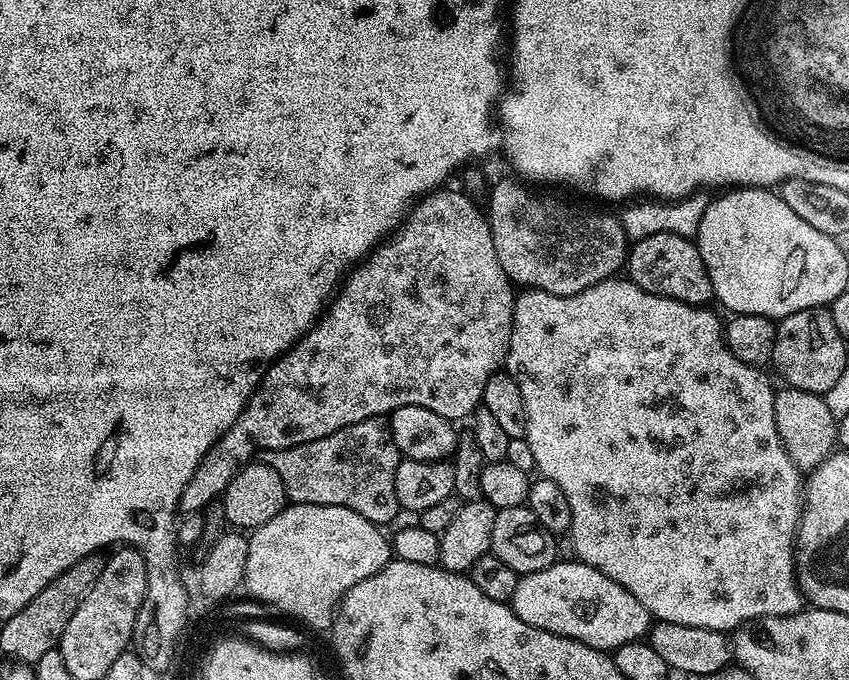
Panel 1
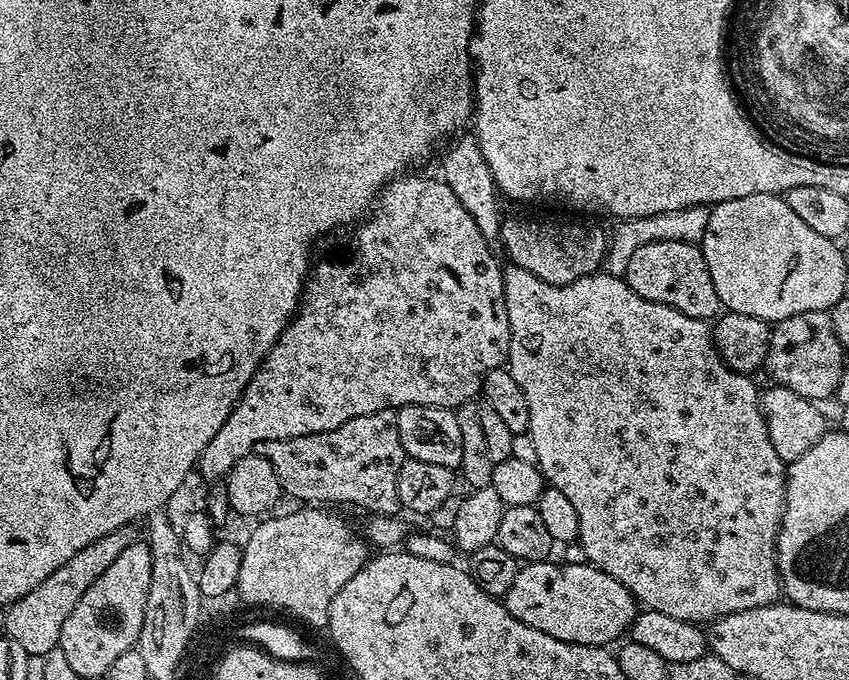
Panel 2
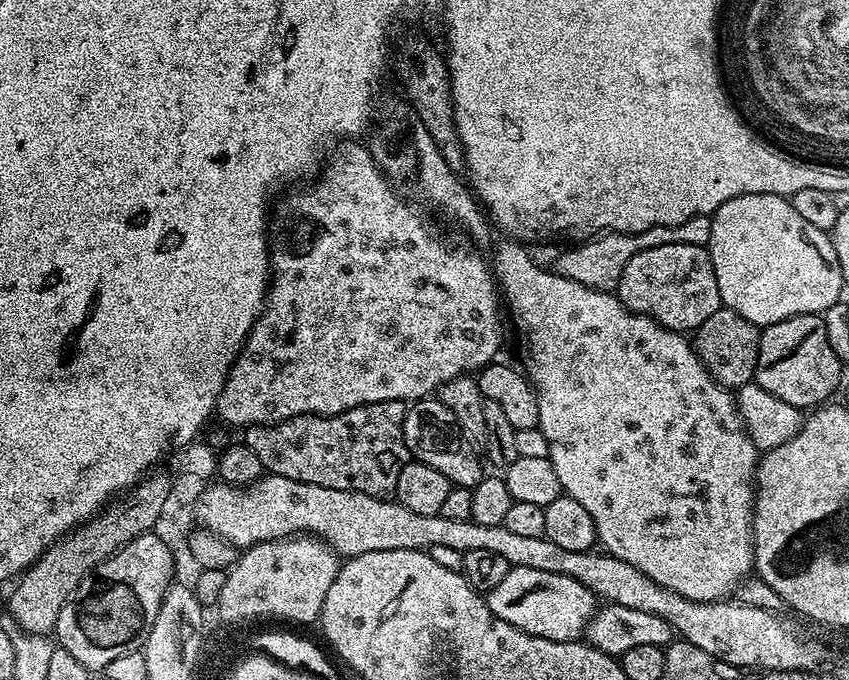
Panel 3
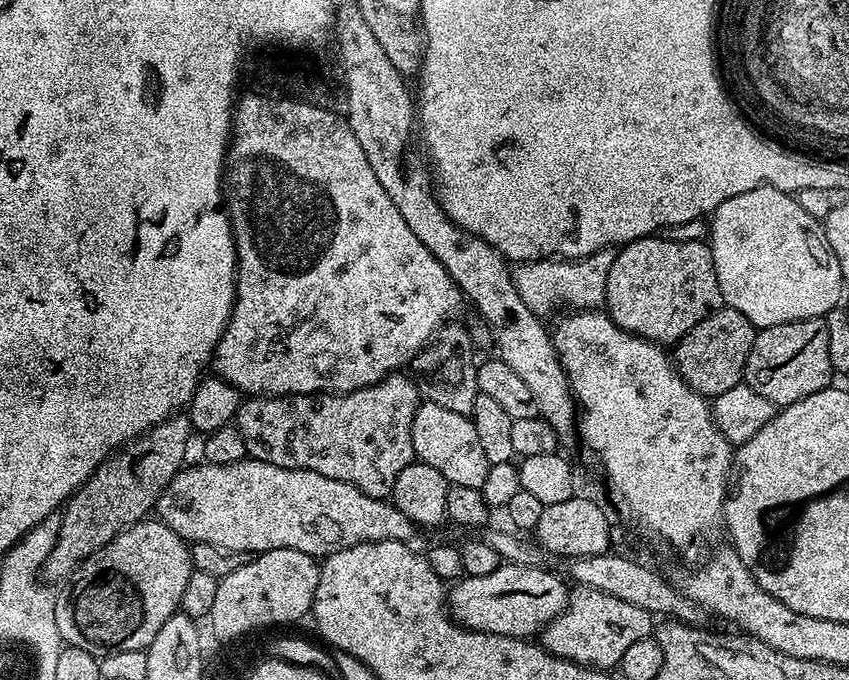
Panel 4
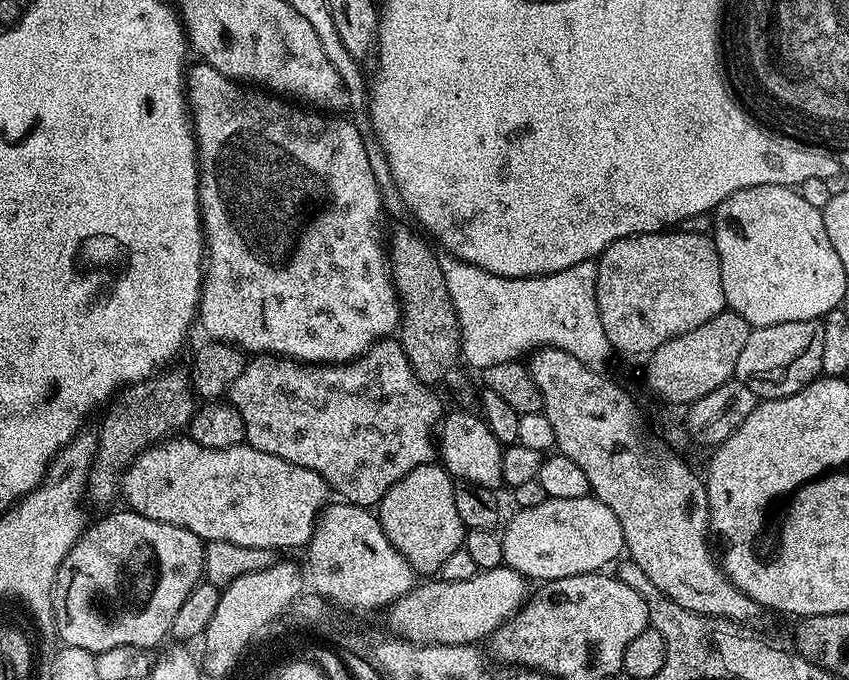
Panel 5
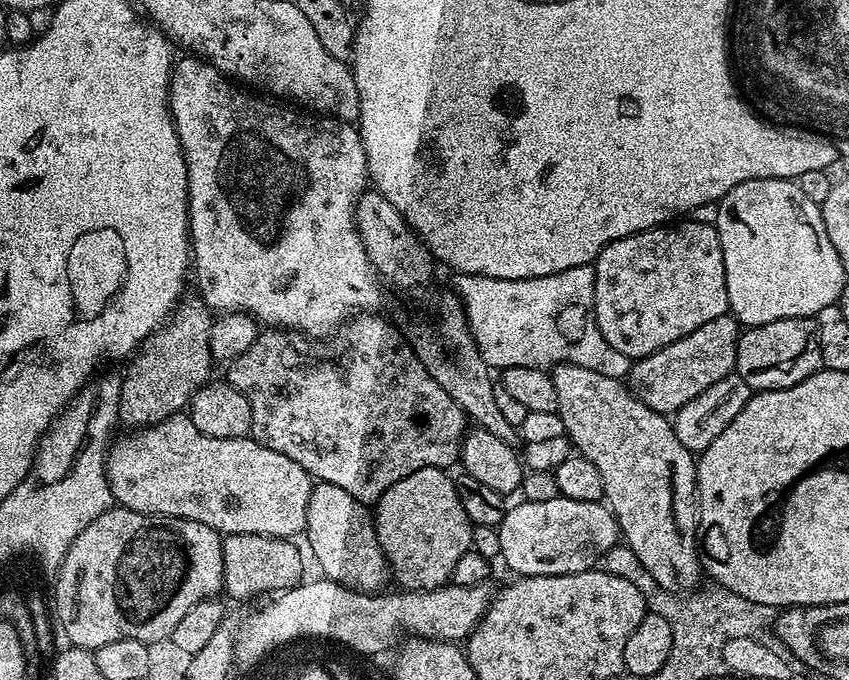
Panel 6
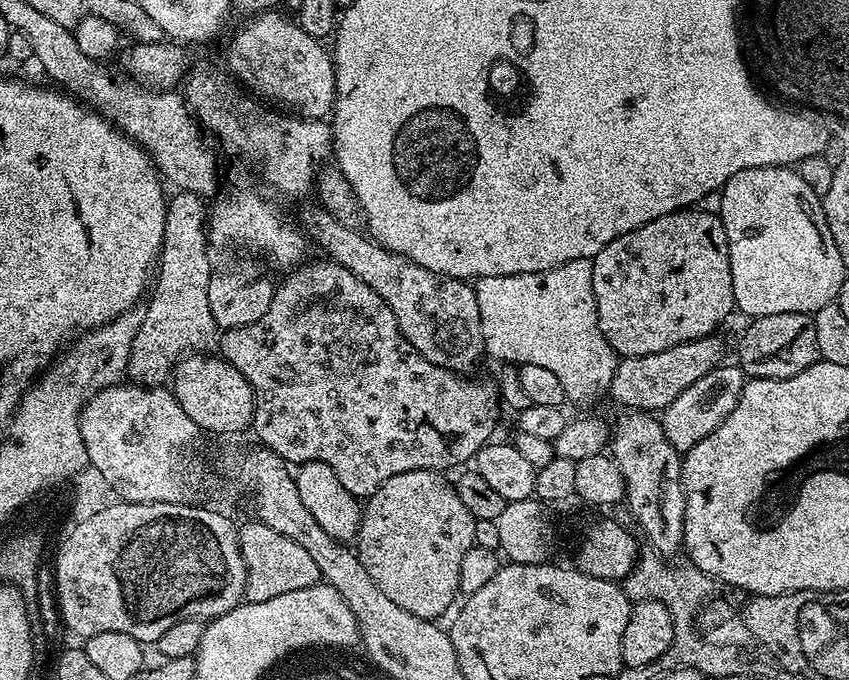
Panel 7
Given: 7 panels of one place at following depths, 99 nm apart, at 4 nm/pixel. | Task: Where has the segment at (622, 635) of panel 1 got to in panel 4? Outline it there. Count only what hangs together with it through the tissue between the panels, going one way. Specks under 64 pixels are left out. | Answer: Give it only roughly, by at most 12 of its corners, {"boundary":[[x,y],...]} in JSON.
{"boundary":[[502,562],[451,585],[475,632],[532,638],[568,609],[544,566]]}

